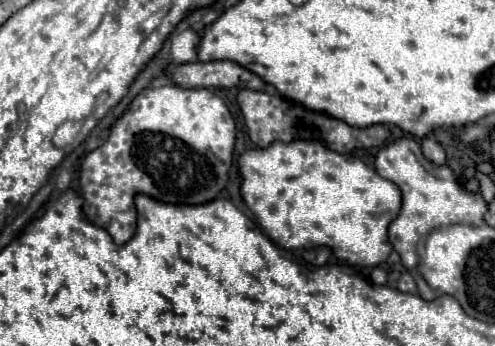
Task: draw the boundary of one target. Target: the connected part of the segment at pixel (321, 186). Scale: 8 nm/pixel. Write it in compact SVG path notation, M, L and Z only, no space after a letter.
M296 140L296 142L274 142L270 144L266 150L248 150L240 156L240 172L242 172L242 198L244 202L248 204L248 208L260 218L260 226L264 228L264 232L274 240L278 242L278 246L282 246L284 250L294 250L294 248L318 248L318 246L326 246L330 248L330 252L340 258L340 260L346 260L348 264L354 264L354 266L362 266L362 268L372 268L372 266L378 266L382 262L386 262L388 254L392 252L392 246L388 242L388 224L398 216L400 212L400 206L402 206L402 192L400 188L382 178L376 170L372 170L370 166L366 166L360 158L356 156L350 156L350 154L338 154L338 152L332 152L328 150L322 142L312 142L312 140Z

